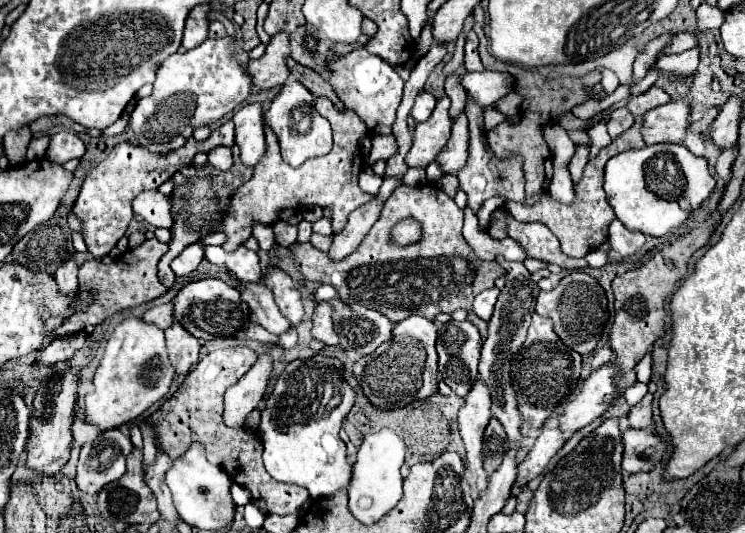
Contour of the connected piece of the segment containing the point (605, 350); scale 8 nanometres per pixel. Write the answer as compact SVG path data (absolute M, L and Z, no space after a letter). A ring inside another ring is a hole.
M604 345L602 349L598 349L598 351L594 353L594 359L592 359L592 369L602 367L602 365L604 365L604 363L608 363L612 357L614 357L614 355L612 355L612 349L610 349L608 345Z

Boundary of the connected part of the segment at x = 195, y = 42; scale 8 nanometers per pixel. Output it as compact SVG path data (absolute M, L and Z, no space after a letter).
M202 3L188 13L188 19L184 25L184 37L182 37L184 49L194 49L208 37L208 21L206 21L208 11L210 11L210 5Z

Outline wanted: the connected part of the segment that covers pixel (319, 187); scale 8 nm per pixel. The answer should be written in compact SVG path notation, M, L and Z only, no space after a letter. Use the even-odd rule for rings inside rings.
M318 97L316 99L316 109L332 125L334 147L328 155L308 159L298 169L292 169L288 163L282 161L280 149L274 147L279 146L278 138L274 131L270 129L270 125L264 123L268 155L262 159L262 163L254 171L252 179L248 183L244 183L242 187L238 187L238 191L232 195L230 213L224 217L224 223L220 227L216 227L216 231L224 231L228 235L228 239L224 243L224 247L228 251L236 249L238 243L242 243L250 237L254 223L274 225L280 219L280 213L286 211L286 209L298 209L300 211L300 209L308 209L312 205L330 207L332 209L332 219L334 219L334 233L340 233L346 227L348 215L356 207L360 207L360 205L364 205L366 201L372 199L372 195L362 193L360 187L358 187L358 175L364 167L358 141L360 141L362 135L368 133L364 121L360 121L360 117L350 109L338 111L328 97Z

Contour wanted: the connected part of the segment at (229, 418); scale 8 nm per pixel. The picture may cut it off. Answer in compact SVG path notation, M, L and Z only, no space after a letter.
M264 353L258 357L254 367L236 383L232 385L224 395L224 419L226 425L238 427L244 423L244 419L260 405L270 373L272 373L274 361L270 353Z

